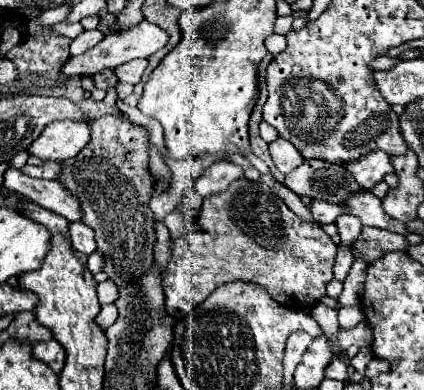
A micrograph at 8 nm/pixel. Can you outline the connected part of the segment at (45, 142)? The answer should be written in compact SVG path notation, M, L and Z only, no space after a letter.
M54 121L46 125L40 137L28 147L30 155L44 161L62 161L74 157L88 141L92 133L92 121Z

